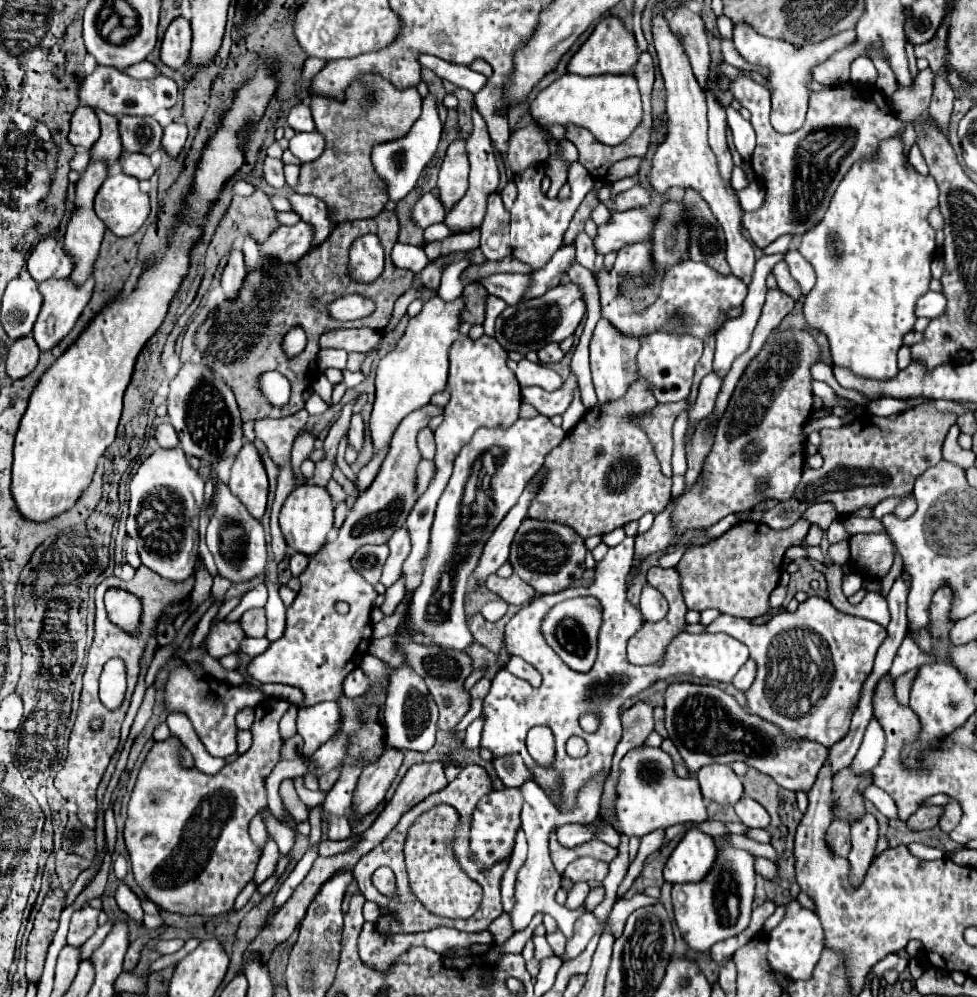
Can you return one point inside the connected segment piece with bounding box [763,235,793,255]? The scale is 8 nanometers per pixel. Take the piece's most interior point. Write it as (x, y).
(781, 245)

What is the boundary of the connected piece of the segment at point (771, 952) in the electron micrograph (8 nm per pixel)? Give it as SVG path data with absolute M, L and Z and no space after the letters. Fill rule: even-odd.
M791 901L785 907L783 921L769 933L767 937L767 961L773 969L787 975L789 979L801 979L805 981L811 977L819 957L823 951L823 927L815 911L805 909L799 905L799 901Z

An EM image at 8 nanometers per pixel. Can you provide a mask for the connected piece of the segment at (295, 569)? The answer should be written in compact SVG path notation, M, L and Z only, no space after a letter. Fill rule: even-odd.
M295 553L291 557L291 573L293 573L293 577L299 577L307 569L307 565L309 565L309 557L303 557L301 553Z

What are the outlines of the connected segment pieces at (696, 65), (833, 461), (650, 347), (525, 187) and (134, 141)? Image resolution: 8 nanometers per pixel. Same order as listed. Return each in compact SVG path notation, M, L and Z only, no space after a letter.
M685 5L675 9L671 17L671 29L679 33L683 47L691 59L691 67L695 73L695 79L701 89L705 89L707 79L709 79L709 41L707 41L707 31L701 21L701 17L693 11L689 11Z
M919 405L911 411L907 409L899 413L895 419L863 413L839 429L821 429L823 467L805 471L799 483L801 491L795 491L791 501L777 503L769 509L761 521L771 529L789 529L809 505L821 501L831 503L839 519L847 519L855 511L875 507L889 497L901 499L893 509L893 515L901 519L911 517L917 509L915 499L909 497L913 483L925 469L941 459L945 435L955 419L957 415L951 411L939 411L933 405Z
M655 331L641 339L641 349L637 353L639 379L647 381L649 389L653 391L659 403L683 401L689 397L689 391L693 387L693 373L695 365L701 359L701 353L703 353L703 341L693 335Z
M573 163L569 169L571 197L565 201L547 199L541 193L541 181L543 181L543 175L535 173L535 169L525 169L523 173L519 173L515 177L519 197L517 197L515 205L511 207L511 249L513 249L513 257L531 265L533 269L543 267L555 255L555 251L559 249L559 245L563 241L563 235L567 231L567 225L569 225L573 213L577 211L577 207L581 205L581 201L585 199L585 195L593 187L593 179L589 177L589 173L579 163Z
M125 115L119 119L119 133L123 149L131 153L151 155L161 147L163 129L153 117Z

